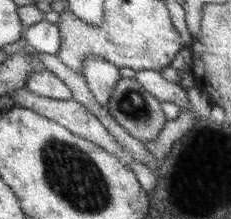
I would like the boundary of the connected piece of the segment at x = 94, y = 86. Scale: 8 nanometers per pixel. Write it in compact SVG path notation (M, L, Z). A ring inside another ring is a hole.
M89 56L82 62L81 76L96 102L107 108L107 100L120 79L118 68L98 56Z

